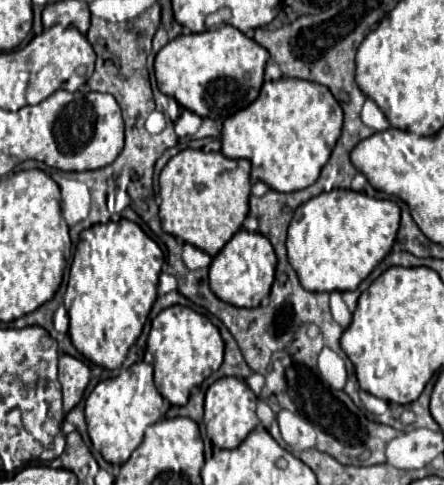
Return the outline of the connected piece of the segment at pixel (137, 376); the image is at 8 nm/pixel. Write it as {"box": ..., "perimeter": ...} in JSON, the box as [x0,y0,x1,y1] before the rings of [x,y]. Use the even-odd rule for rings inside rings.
{"box":[84,361,170,465],"perimeter":[[[139,361],[129,369],[123,369],[117,377],[97,383],[85,401],[84,415],[93,447],[113,465],[121,465],[129,459],[133,449],[143,441],[145,429],[164,417],[170,403],[157,391],[153,383],[153,365]]]}

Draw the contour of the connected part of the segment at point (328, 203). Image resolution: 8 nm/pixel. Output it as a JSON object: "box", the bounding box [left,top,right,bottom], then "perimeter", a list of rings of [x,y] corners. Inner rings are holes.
{"box":[287,189,399,291],"perimeter":[[[333,189],[299,205],[287,233],[289,263],[299,275],[299,281],[309,291],[355,291],[359,283],[377,267],[391,251],[399,229],[399,205],[389,199],[373,199],[363,191]]]}

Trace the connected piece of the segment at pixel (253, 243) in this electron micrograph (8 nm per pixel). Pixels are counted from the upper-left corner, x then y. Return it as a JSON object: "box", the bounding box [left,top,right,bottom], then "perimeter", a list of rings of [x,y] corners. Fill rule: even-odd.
{"box":[209,229,277,307],"perimeter":[[[245,229],[237,231],[231,241],[213,257],[209,265],[209,283],[213,293],[235,307],[257,307],[265,295],[269,295],[275,277],[277,257],[267,237],[261,233],[249,233]]]}

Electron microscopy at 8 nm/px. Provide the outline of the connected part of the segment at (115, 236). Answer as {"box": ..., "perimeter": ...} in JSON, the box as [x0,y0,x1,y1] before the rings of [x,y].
{"box":[63,219,164,369],"perimeter":[[[121,219],[117,223],[101,223],[83,229],[79,235],[79,243],[75,247],[71,275],[69,275],[63,304],[69,315],[68,336],[71,337],[75,349],[87,357],[91,363],[119,369],[127,357],[129,347],[141,335],[141,329],[147,321],[151,305],[157,297],[157,277],[161,273],[164,254],[159,245],[133,221]]]}

